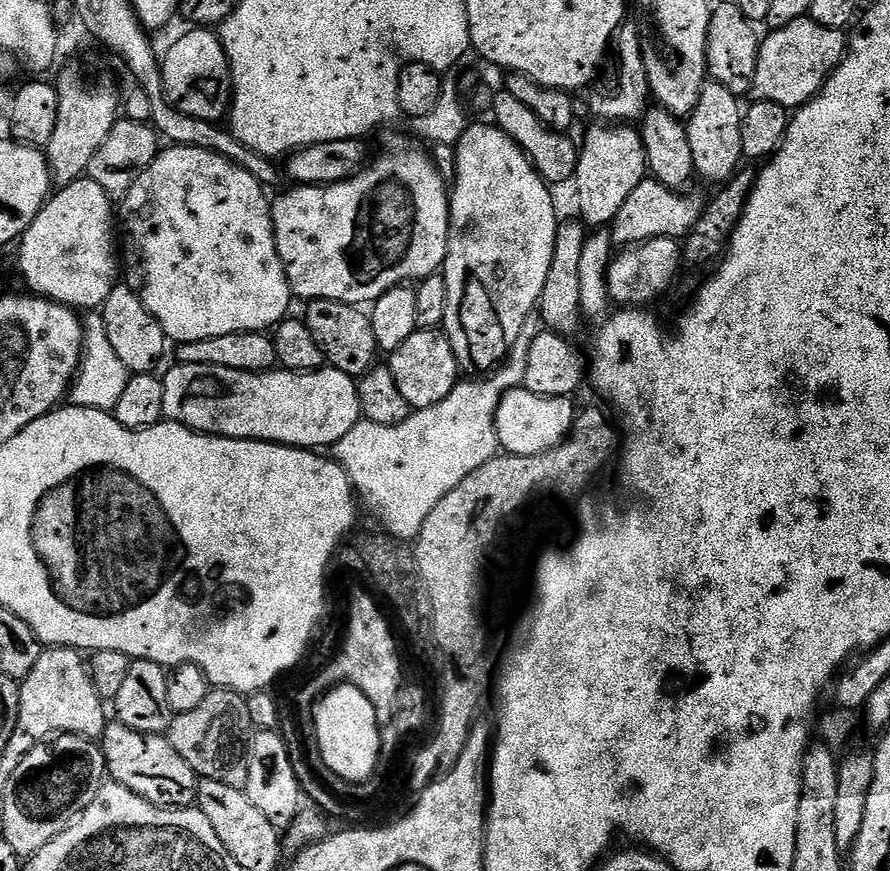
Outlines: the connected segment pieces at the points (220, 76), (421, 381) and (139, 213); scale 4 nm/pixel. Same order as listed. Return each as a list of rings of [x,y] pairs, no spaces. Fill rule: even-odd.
[[[192,30],[181,40],[176,40],[168,48],[168,53],[162,56],[162,71],[164,74],[164,93],[168,100],[176,105],[176,109],[182,114],[220,122],[229,115],[232,107],[232,67],[228,65],[228,55],[224,49],[224,43],[219,35],[212,30]]]
[[[422,328],[410,334],[410,338],[406,338],[406,342],[402,342],[402,346],[391,353],[390,360],[398,388],[402,390],[402,396],[413,410],[442,402],[454,390],[462,376],[460,362],[456,359],[451,341],[443,331],[434,328]]]
[[[168,146],[156,155],[154,162],[150,162],[146,170],[142,170],[142,174],[138,174],[134,186],[130,186],[130,190],[123,196],[121,204],[124,205],[121,208],[119,205],[118,208],[118,220],[122,225],[122,272],[125,277],[128,275],[128,287],[138,289],[140,300],[146,306],[146,310],[150,310],[150,314],[158,318],[169,341],[189,344],[235,332],[267,333],[289,315],[288,307],[294,303],[292,287],[276,245],[270,196],[264,192],[267,192],[265,185],[260,184],[254,174],[217,152],[202,148]]]

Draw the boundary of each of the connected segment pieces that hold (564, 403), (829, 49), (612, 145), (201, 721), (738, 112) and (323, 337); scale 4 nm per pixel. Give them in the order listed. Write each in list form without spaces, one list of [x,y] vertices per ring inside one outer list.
[[[525,388],[510,389],[501,398],[496,414],[497,442],[510,456],[533,456],[558,448],[568,439],[578,415],[577,401],[571,396],[543,396]]]
[[[811,18],[795,20],[767,34],[760,41],[758,74],[754,74],[750,96],[753,101],[778,102],[789,110],[813,100],[848,51],[849,37],[841,29],[822,26]]]
[[[620,122],[615,126],[596,126],[584,136],[579,145],[578,166],[574,177],[576,196],[580,199],[580,212],[591,226],[608,226],[622,210],[626,198],[649,175],[648,155],[644,137],[635,127]]]
[[[213,687],[194,710],[175,713],[166,733],[169,742],[186,758],[197,777],[247,789],[248,747],[254,735],[248,701],[230,688]]]
[[[715,82],[705,83],[698,106],[694,106],[691,115],[686,118],[696,171],[701,177],[704,175],[706,179],[713,180],[716,186],[731,180],[741,167],[740,160],[745,159],[740,129],[743,121],[741,101],[726,86]]]
[[[310,300],[305,308],[308,309],[302,313],[302,319],[308,325],[310,334],[314,334],[314,342],[318,342],[325,361],[347,376],[367,376],[378,357],[371,315],[363,307],[337,300]]]

